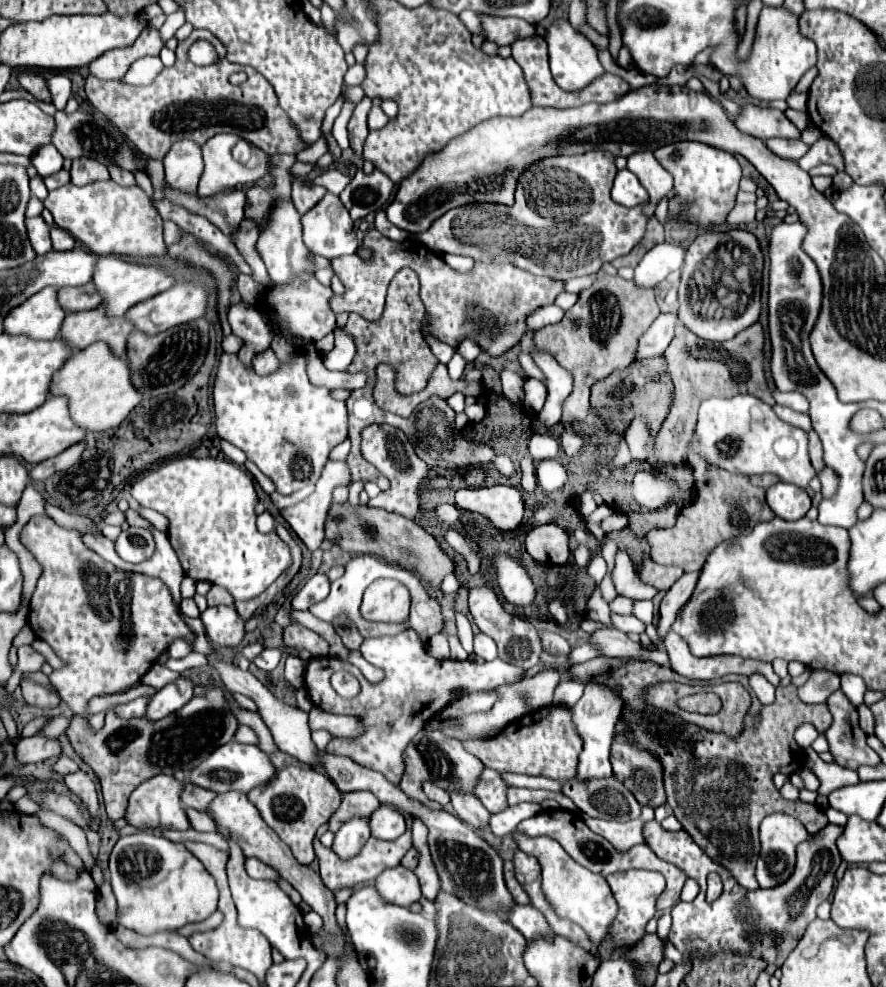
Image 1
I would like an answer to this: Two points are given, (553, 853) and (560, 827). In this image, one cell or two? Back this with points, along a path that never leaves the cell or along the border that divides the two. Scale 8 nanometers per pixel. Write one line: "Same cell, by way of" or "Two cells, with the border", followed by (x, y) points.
Two cells, with the border (515, 832), (526, 834), (528, 837), (546, 836), (555, 839), (576, 863), (606, 878)

